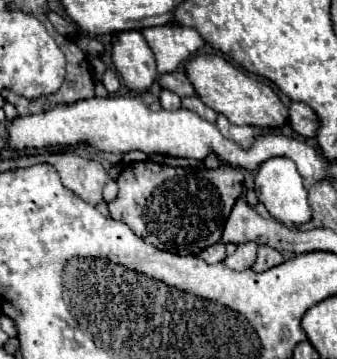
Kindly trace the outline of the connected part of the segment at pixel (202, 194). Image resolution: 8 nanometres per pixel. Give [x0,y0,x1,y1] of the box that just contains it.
[109,161,243,255]

